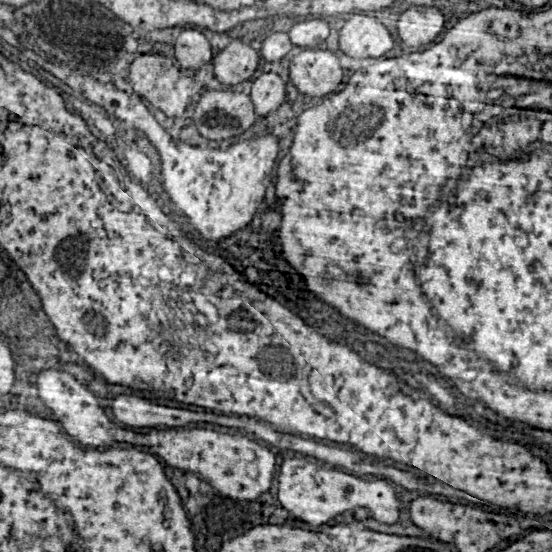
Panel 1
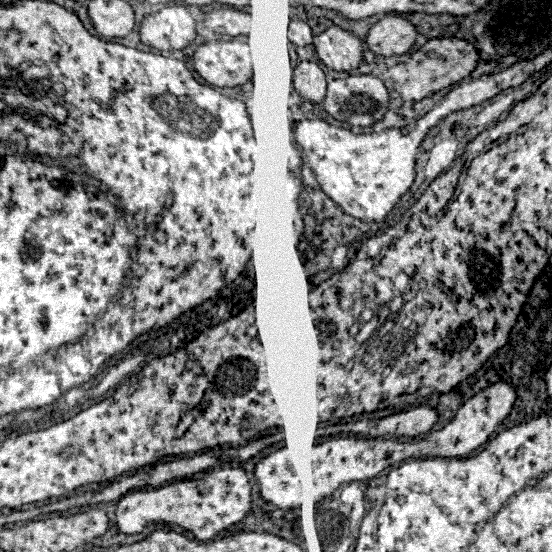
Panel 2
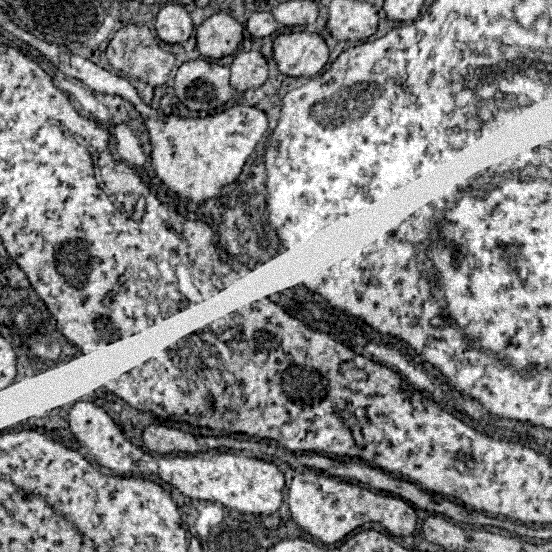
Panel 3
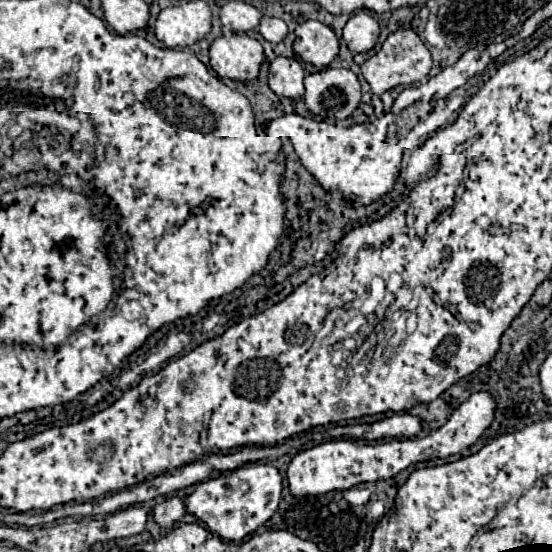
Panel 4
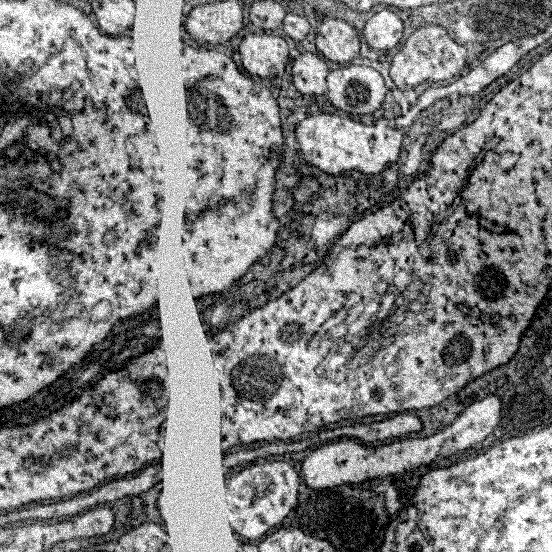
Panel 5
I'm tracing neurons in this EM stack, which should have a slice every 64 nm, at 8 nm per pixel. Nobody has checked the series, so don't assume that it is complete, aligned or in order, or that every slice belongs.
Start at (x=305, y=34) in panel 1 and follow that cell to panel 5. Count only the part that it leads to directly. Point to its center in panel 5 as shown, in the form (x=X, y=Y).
(x=270, y=15)

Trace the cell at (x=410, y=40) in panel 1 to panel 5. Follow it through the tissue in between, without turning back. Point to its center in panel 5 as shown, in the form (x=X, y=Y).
(x=115, y=13)

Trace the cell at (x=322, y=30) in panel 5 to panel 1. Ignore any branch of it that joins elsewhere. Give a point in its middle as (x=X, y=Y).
(x=236, y=62)

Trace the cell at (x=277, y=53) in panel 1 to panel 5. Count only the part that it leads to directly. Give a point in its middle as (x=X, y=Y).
(x=298, y=27)

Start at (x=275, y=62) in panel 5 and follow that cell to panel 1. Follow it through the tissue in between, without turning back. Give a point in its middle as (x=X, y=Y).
(x=317, y=73)

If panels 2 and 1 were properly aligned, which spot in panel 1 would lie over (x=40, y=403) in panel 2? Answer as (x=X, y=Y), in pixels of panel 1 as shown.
(x=510, y=412)

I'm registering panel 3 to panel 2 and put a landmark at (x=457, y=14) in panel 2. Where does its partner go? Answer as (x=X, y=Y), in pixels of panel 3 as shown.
(x=126, y=6)

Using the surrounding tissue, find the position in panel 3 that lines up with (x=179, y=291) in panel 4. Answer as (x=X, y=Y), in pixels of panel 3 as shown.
(x=389, y=303)

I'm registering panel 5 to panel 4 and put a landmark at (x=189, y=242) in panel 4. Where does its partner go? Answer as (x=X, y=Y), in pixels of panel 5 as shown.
(x=187, y=240)

